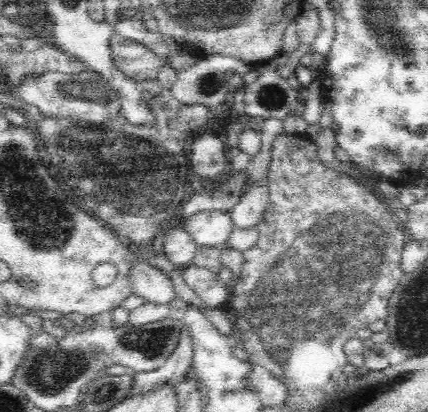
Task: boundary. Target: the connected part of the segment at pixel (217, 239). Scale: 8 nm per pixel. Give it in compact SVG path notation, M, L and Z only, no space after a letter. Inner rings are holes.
M217 210L199 212L182 223L197 247L220 248L235 228L229 212Z

